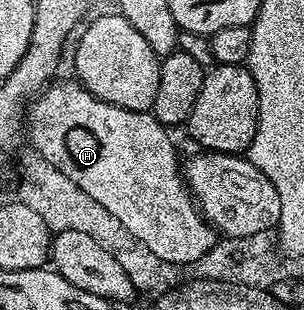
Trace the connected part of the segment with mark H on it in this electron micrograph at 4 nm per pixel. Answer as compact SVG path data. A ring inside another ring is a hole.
M54 81L31 102L24 119L24 135L35 148L37 155L44 157L68 181L72 181L92 201L104 205L116 221L131 237L144 244L160 261L193 265L204 253L208 253L216 242L216 232L199 211L185 180L180 174L178 151L170 140L171 132L162 126L150 111L129 111L96 98L81 83L58 83Z

